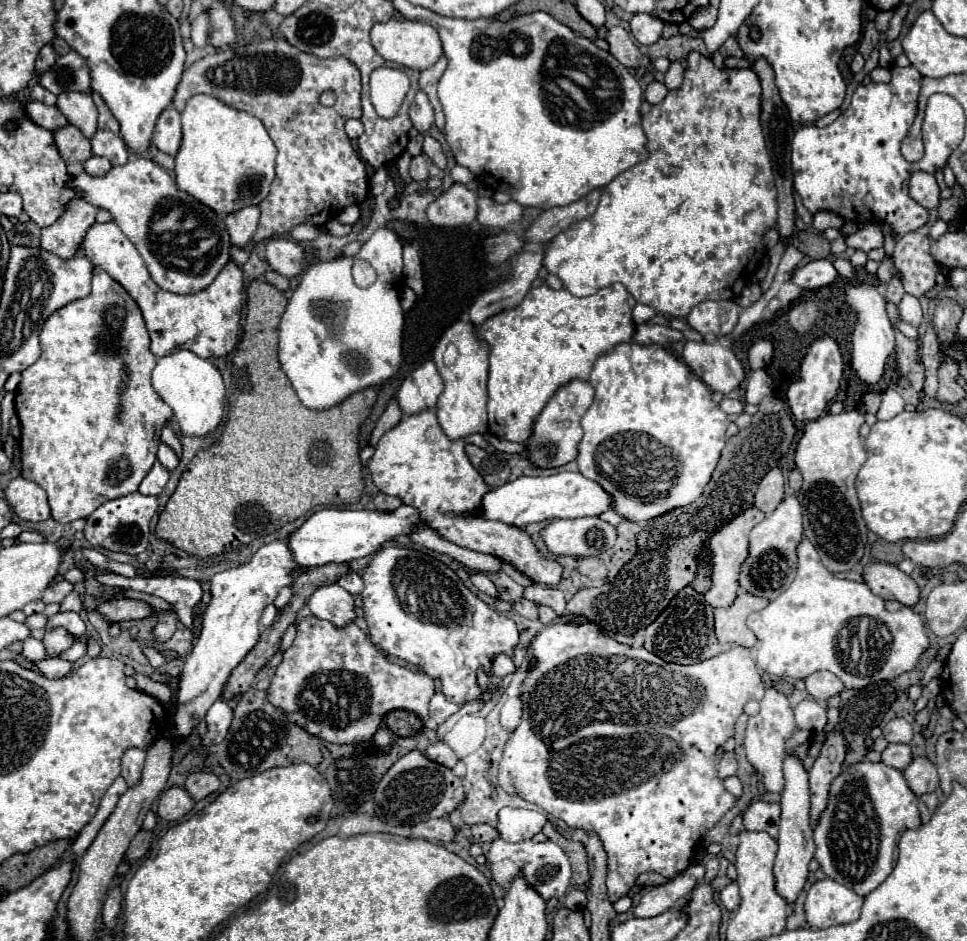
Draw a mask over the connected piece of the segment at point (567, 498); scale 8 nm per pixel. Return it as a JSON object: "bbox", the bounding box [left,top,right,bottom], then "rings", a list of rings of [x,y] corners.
{"bbox":[481,471,613,527],"rings":[[[561,471],[551,477],[519,477],[503,487],[493,489],[481,501],[481,515],[487,519],[497,519],[517,527],[525,527],[535,521],[547,519],[577,519],[589,515],[601,515],[613,509],[611,495],[597,483],[581,473]]]}

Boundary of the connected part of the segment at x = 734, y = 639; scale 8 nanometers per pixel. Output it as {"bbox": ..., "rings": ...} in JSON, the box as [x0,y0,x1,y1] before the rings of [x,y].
{"bbox":[715,593,769,647],"rings":[[[741,593],[727,609],[715,609],[715,633],[721,643],[735,643],[741,647],[755,645],[755,633],[747,629],[747,617],[753,611],[767,607],[769,601],[751,593]]]}

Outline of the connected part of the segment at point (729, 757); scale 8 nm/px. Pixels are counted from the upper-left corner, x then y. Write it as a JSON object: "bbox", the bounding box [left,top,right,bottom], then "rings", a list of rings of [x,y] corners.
{"bbox":[717,753,737,779],"rings":[[[723,753],[719,765],[717,765],[717,771],[719,771],[719,779],[727,779],[731,775],[735,775],[737,771],[737,759],[735,759],[735,753]]]}

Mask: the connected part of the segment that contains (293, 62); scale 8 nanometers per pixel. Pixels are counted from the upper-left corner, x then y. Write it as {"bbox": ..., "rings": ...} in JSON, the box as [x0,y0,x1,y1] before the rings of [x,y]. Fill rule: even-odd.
{"bbox":[173,37,369,243],"rings":[[[283,37],[253,41],[253,43],[237,47],[237,49],[227,49],[227,51],[219,51],[215,55],[207,55],[207,57],[195,61],[191,67],[187,67],[181,83],[177,85],[177,93],[173,97],[173,107],[177,111],[183,111],[187,99],[197,93],[211,95],[211,97],[227,103],[233,109],[259,117],[263,121],[263,125],[267,127],[267,131],[279,151],[277,167],[275,167],[277,175],[271,183],[271,191],[259,203],[261,219],[259,219],[259,227],[255,231],[255,239],[253,239],[255,243],[267,241],[277,235],[287,235],[291,231],[291,227],[299,225],[299,223],[323,227],[327,221],[335,219],[341,209],[345,209],[349,205],[359,205],[369,195],[367,165],[361,161],[361,157],[353,149],[351,139],[345,135],[345,123],[349,119],[359,119],[363,113],[361,111],[361,73],[359,73],[359,69],[355,69],[355,65],[351,65],[351,61],[347,61],[347,57],[321,59],[321,57],[295,49]],[[325,91],[335,93],[337,101],[333,107],[325,107],[319,103],[319,97]]]}

